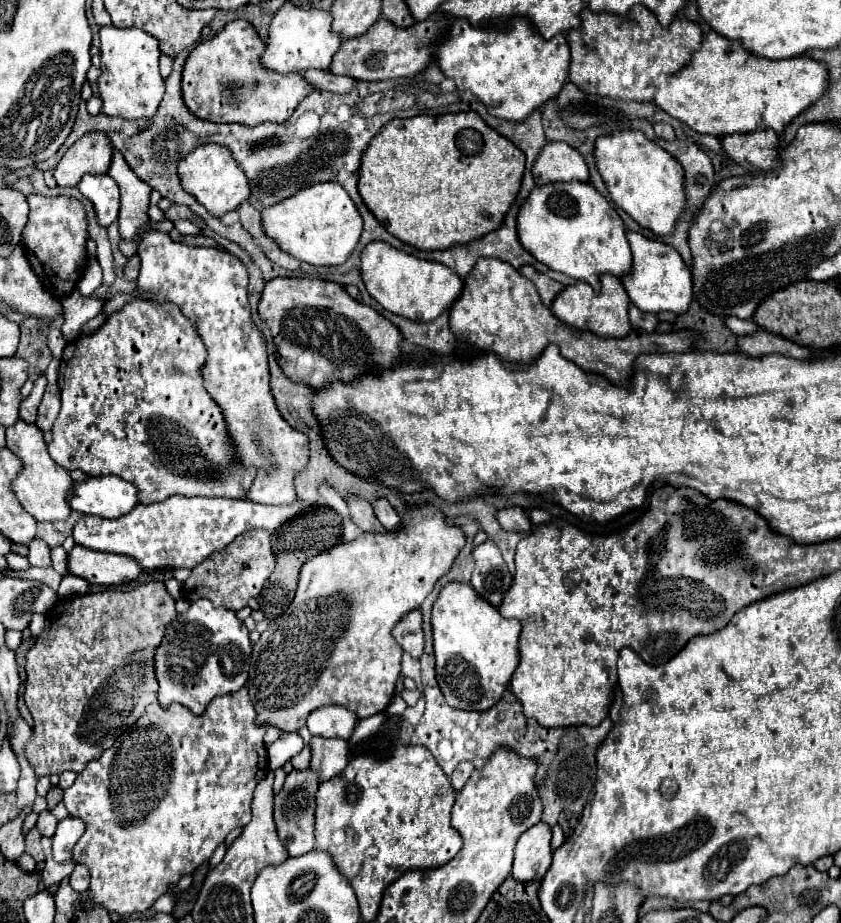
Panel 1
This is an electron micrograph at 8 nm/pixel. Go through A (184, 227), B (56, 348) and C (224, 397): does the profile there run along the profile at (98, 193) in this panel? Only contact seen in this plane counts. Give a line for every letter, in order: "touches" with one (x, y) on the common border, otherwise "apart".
A: apart
B: apart
C: touches (119, 193)

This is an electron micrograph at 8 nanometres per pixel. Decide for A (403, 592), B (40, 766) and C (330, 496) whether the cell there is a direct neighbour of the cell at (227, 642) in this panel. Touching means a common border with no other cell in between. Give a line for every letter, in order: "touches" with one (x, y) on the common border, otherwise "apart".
A: touches (250, 664)
B: touches (153, 657)
C: apart

